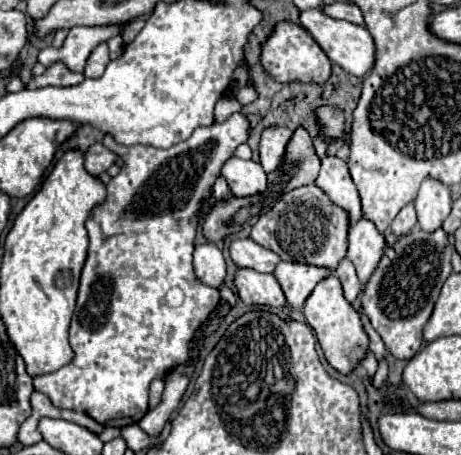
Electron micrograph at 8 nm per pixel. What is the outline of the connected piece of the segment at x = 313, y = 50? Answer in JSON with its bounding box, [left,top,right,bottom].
[262,22,330,82]

